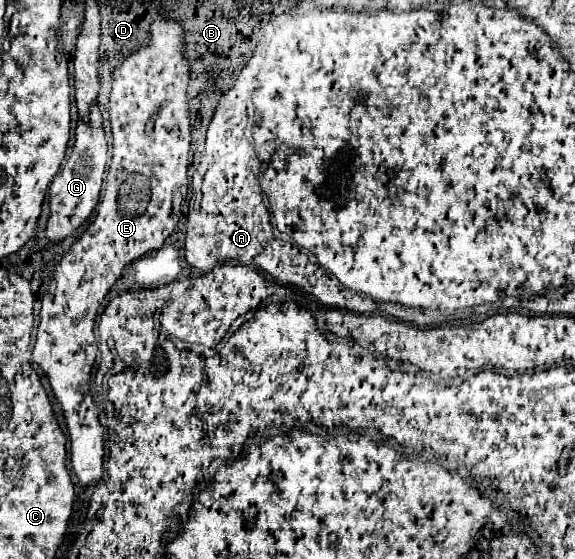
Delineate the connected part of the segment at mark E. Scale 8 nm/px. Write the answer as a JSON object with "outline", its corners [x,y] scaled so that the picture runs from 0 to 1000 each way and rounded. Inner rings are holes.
{"outline":[[[278,29],[268,32],[268,43],[264,43],[264,72],[257,82],[243,86],[237,97],[223,100],[216,107],[216,114],[198,129],[198,147],[195,147],[195,165],[191,165],[191,222],[195,222],[195,283],[191,283],[191,301],[188,301],[188,315],[184,315],[184,340],[181,340],[181,351],[177,351],[177,361],[170,365],[170,383],[167,383],[167,394],[153,404],[153,411],[132,429],[132,436],[122,444],[122,451],[101,469],[97,476],[97,487],[94,487],[94,497],[73,533],[73,555],[70,555],[70,583],[66,583],[66,594],[63,594],[63,615],[59,615],[59,626],[56,626],[56,644],[77,662],[77,669],[83,673],[87,680],[87,691],[94,698],[94,708],[97,716],[104,719],[108,733],[111,733],[111,744],[115,744],[115,762],[118,762],[118,773],[122,773],[122,787],[125,787],[125,841],[129,848],[136,852],[139,866],[153,869],[160,862],[167,862],[167,855],[177,852],[177,816],[181,816],[181,801],[177,801],[177,762],[170,755],[170,733],[167,726],[160,723],[160,712],[157,712],[157,665],[160,665],[160,655],[167,648],[167,633],[170,633],[170,615],[167,615],[167,605],[163,605],[163,581],[167,572],[167,562],[177,547],[177,537],[181,530],[188,526],[188,519],[198,512],[198,504],[209,497],[212,483],[237,462],[264,451],[264,447],[278,447],[285,429],[303,415],[303,408],[310,404],[313,397],[313,383],[317,383],[317,361],[323,354],[323,333],[327,333],[327,268],[330,268],[330,211],[327,211],[327,182],[323,182],[323,154],[327,154],[327,111],[320,111],[320,97],[317,97],[317,54],[306,39],[289,39],[282,36]],[[122,458],[136,462],[132,472],[139,472],[139,479],[129,479],[122,472]]]}

